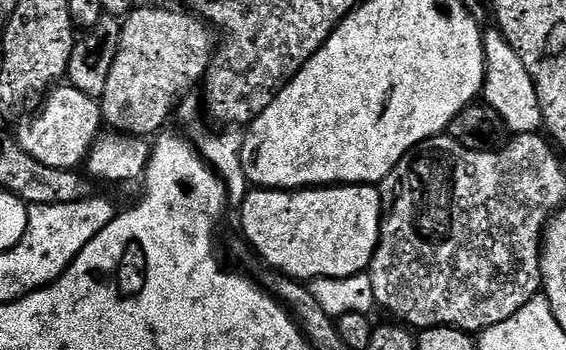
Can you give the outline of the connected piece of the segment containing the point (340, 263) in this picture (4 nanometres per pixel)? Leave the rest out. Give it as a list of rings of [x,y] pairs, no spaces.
[[[336,184],[326,188],[300,188],[298,190],[268,190],[266,188],[255,188],[248,193],[247,199],[243,202],[241,213],[243,213],[242,237],[249,243],[252,251],[259,254],[267,261],[266,265],[272,270],[287,275],[289,278],[310,280],[312,278],[344,278],[354,274],[364,273],[370,267],[375,249],[379,243],[379,223],[383,221],[385,213],[384,203],[379,203],[379,194],[374,185],[371,184]]]

